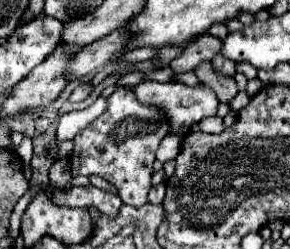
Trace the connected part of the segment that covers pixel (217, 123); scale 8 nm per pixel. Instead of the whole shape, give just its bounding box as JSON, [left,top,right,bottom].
[197,116,225,134]

